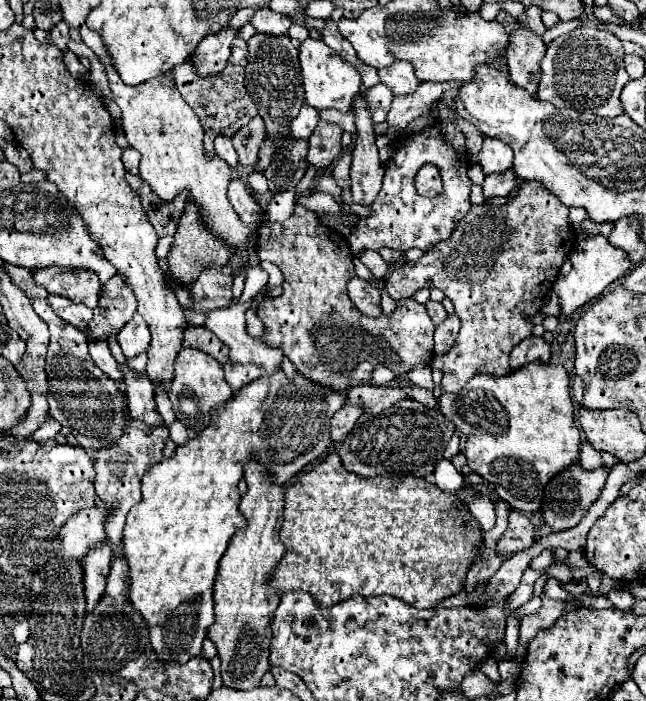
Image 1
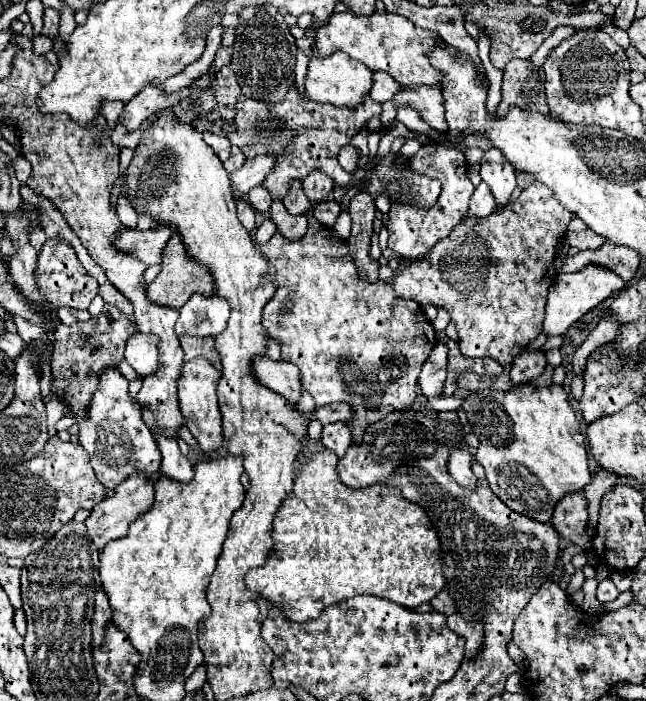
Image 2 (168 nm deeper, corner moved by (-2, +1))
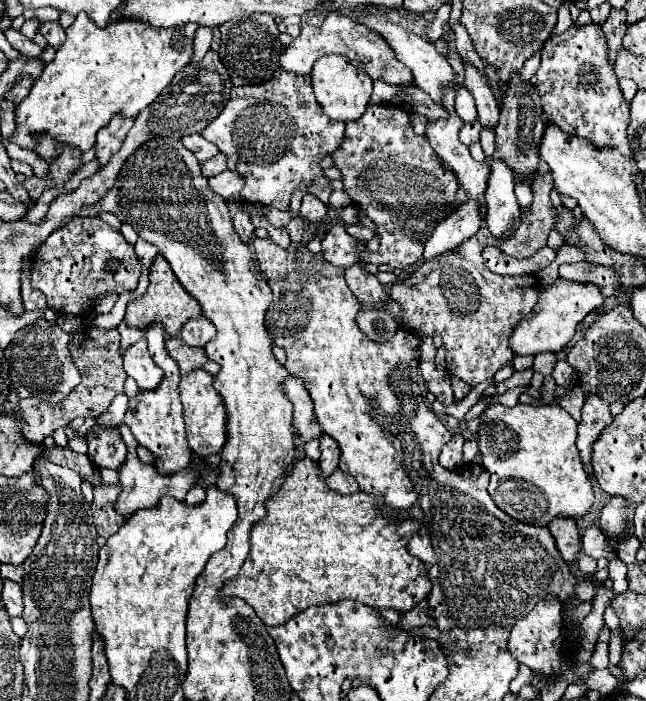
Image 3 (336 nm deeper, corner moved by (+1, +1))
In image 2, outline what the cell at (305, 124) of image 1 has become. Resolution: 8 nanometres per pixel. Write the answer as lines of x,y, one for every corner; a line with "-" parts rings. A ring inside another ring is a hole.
258,155
254,159
248,159
242,165
242,169
230,173
234,191
238,195
246,195
252,187
260,185
270,171
274,171
274,165
276,165
276,157
274,155

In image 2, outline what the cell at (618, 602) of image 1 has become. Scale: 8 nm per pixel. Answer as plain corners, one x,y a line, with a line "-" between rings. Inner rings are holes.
604,579
604,581
600,581
598,591
596,591
596,597
598,597
600,603
616,601
616,597
618,597
618,589
616,589
616,585
612,583
612,579

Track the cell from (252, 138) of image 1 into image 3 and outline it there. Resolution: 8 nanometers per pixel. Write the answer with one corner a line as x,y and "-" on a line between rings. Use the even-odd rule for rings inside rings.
215,155
213,159
201,163
201,175
207,177
207,179
219,175
219,173
225,171
225,169
227,169
227,159
225,159
223,155

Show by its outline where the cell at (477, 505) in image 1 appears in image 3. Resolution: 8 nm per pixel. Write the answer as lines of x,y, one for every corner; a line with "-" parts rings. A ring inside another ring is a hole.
459,433
453,435
453,439
443,447
441,457
439,457
439,461
443,463
443,467
447,467
447,469
455,469
457,465
463,465
463,453
461,453
463,443
465,443
463,435
459,435

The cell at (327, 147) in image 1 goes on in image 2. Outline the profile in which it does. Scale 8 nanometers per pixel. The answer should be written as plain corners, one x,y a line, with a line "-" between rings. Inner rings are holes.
312,171
304,181
302,181
302,185
304,185
304,191
306,191
306,197
312,201
312,203
318,203
318,201
324,201
324,199
328,199
330,195
332,195
332,191
334,191
334,181
326,175
326,173
322,173
322,171

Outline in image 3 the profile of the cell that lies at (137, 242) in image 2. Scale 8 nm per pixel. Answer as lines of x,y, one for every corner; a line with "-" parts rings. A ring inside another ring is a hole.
77,215
71,221
51,233
47,241
31,255
31,285
47,297
47,305
57,313
67,313
75,317
89,315
97,297
105,293
123,293
137,287
141,275
141,263
135,255
135,249
125,241
125,237
109,227
101,219
79,219

